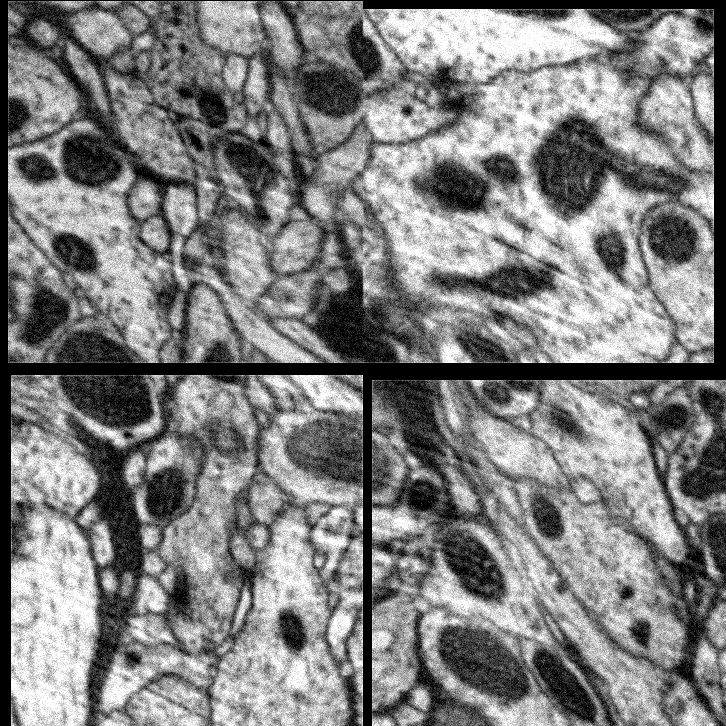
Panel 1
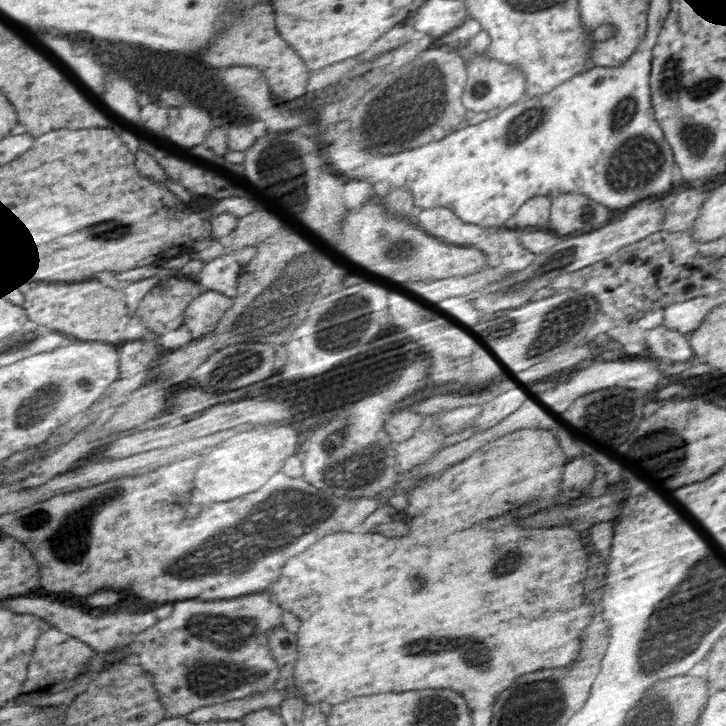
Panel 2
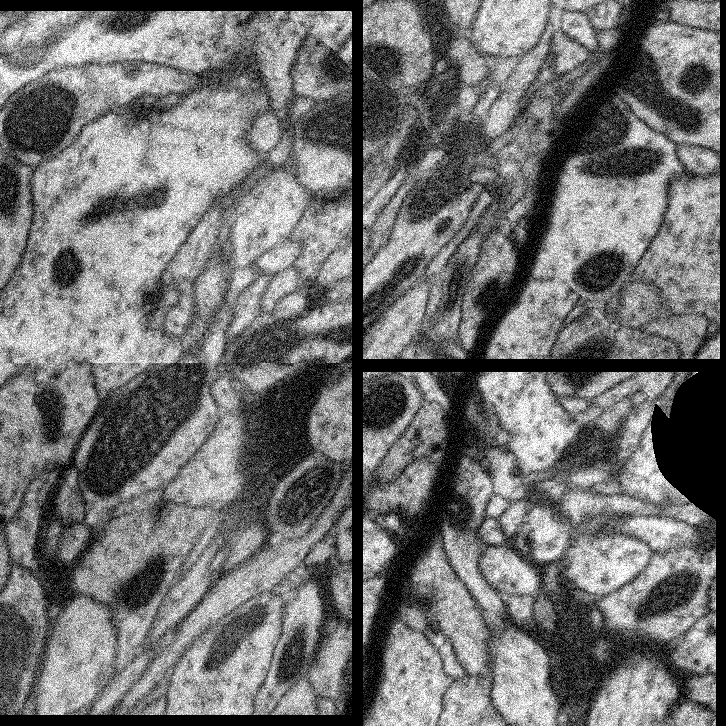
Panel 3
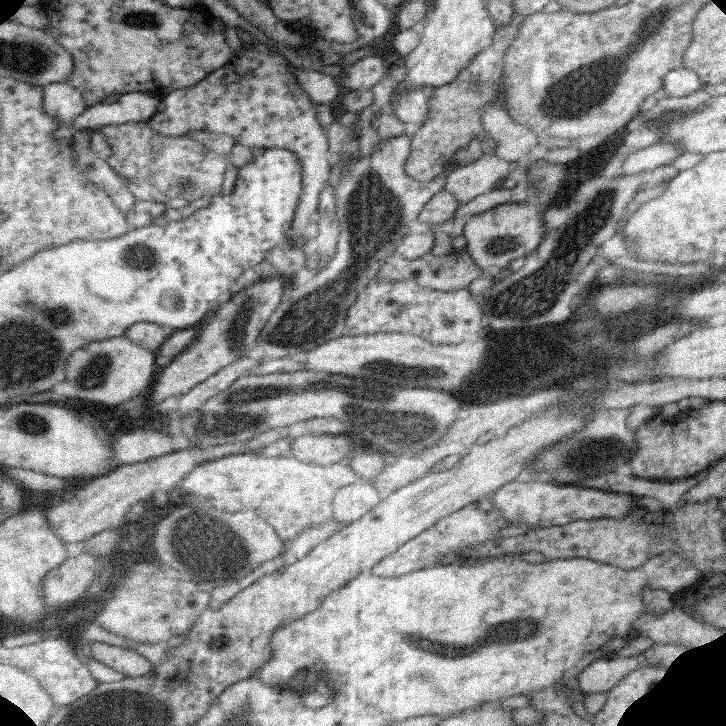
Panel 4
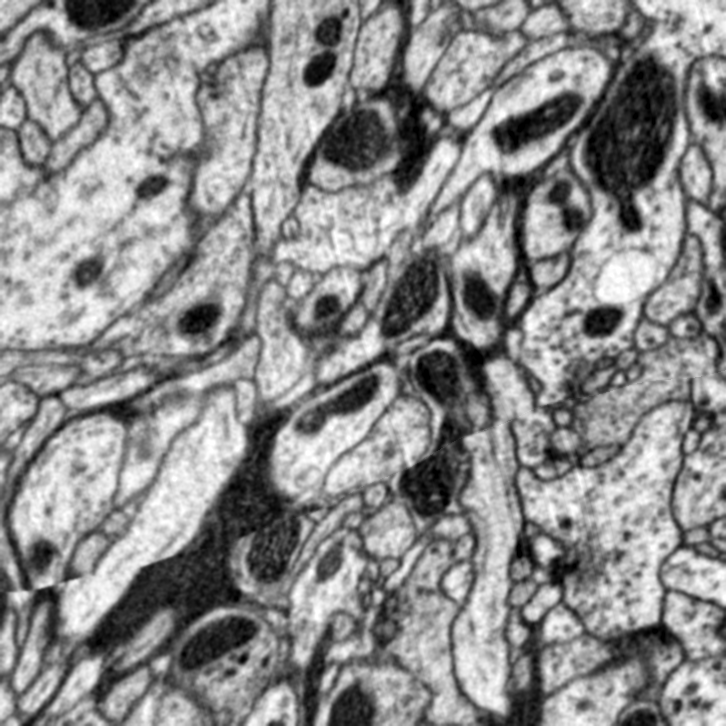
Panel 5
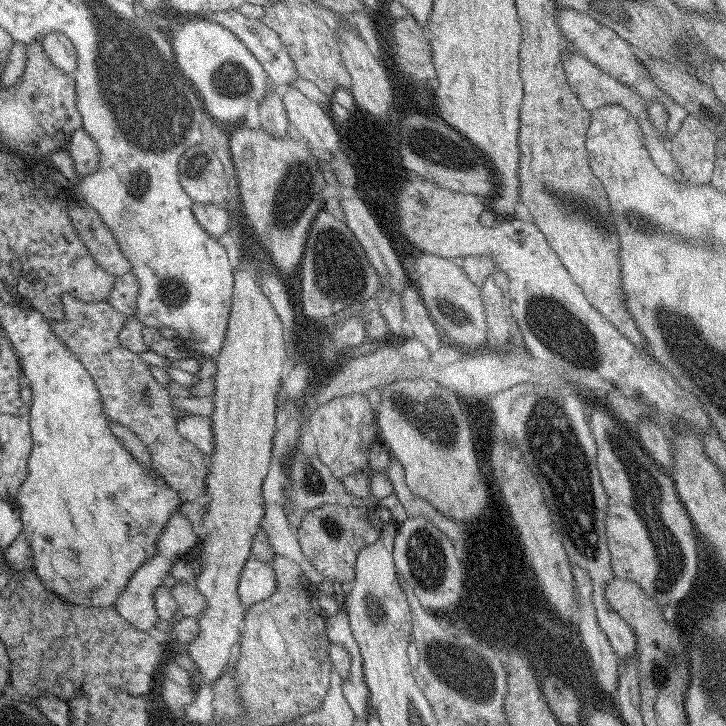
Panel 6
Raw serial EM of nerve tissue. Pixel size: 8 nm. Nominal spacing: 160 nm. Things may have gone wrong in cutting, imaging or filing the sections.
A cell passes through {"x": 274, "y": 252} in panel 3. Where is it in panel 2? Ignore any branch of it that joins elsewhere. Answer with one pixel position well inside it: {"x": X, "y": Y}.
{"x": 494, "y": 410}

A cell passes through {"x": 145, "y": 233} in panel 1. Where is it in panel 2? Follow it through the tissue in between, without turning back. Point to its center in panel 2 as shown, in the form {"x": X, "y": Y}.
{"x": 534, "y": 214}

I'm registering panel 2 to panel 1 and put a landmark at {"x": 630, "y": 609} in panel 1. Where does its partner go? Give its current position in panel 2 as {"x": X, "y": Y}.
{"x": 90, "y": 545}

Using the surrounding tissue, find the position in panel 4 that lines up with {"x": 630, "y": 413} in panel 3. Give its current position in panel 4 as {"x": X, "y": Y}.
{"x": 191, "y": 103}

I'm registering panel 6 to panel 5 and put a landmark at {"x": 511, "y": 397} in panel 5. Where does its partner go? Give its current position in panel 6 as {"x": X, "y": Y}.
{"x": 246, "y": 381}

